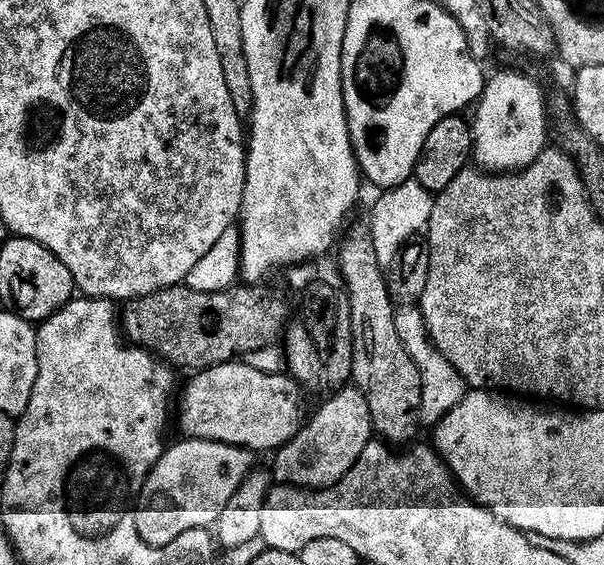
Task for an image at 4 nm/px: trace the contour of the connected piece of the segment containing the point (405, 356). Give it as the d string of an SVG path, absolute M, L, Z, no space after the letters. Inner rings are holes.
M361 227L349 238L347 237L340 242L336 257L338 256L337 261L341 264L341 277L345 280L343 293L348 297L351 307L353 328L351 381L367 401L374 434L390 446L405 447L422 428L420 405L423 403L423 387L420 386L419 371L411 355L404 349L404 341L396 330L395 304L385 287L383 266L377 262L373 238L369 236L368 228Z

